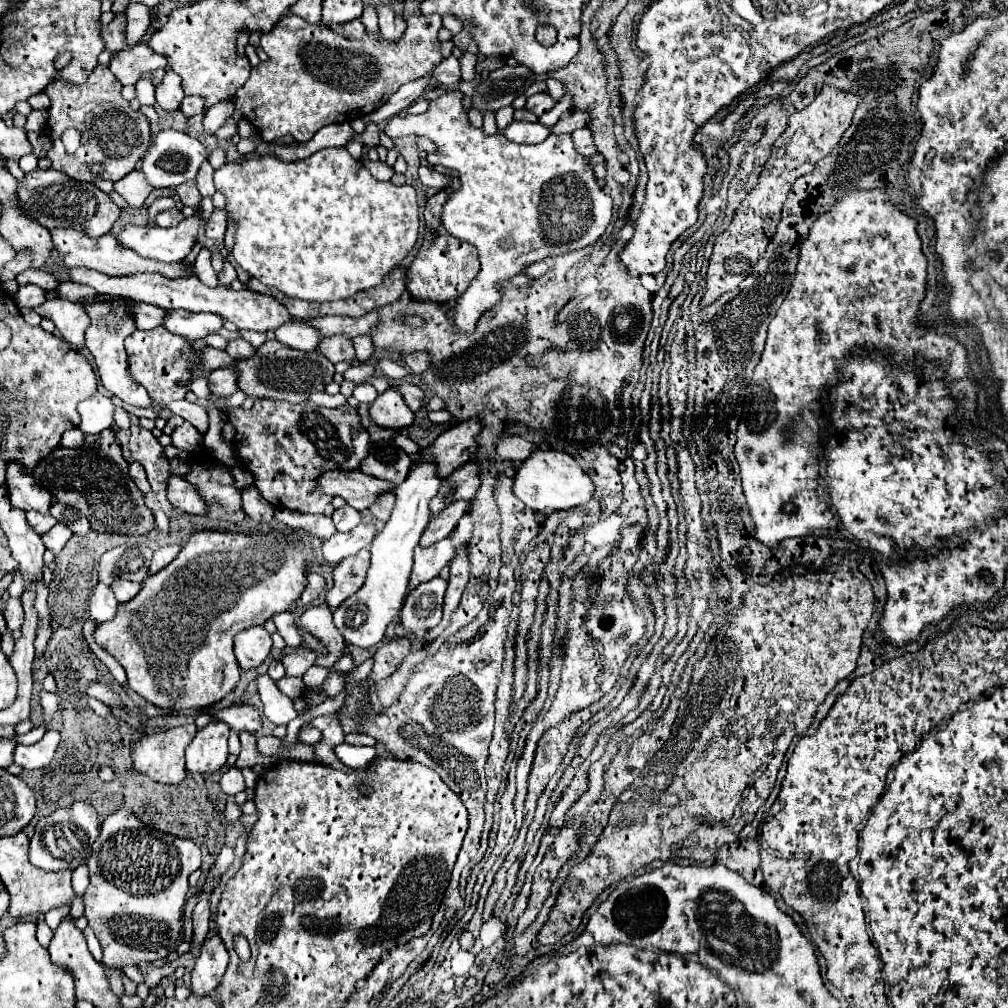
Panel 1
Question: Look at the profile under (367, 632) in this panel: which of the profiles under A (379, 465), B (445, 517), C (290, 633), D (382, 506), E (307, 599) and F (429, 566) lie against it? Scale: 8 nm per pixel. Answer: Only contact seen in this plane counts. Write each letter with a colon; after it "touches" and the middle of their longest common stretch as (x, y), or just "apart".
A: touches (407, 474)
B: touches (423, 531)
C: apart
D: touches (392, 508)
E: apart
F: touches (412, 568)

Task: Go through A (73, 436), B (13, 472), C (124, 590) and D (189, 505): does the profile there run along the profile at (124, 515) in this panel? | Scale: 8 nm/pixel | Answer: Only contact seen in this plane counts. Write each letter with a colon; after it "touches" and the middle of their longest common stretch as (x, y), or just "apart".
A: touches (70, 447)
B: touches (41, 483)
C: apart
D: apart

